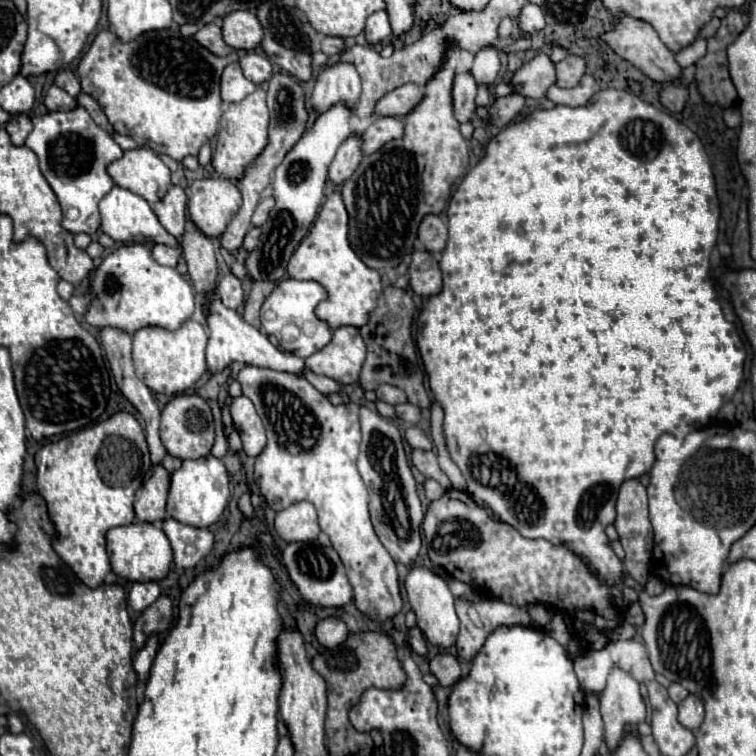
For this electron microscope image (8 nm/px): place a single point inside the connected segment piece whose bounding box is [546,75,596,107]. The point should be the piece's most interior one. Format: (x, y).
(580, 95)

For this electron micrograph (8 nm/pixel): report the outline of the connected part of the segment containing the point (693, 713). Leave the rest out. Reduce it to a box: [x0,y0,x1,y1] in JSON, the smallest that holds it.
[678,695,704,731]

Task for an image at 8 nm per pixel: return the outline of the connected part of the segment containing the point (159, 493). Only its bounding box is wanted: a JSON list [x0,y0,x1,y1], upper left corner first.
[134,465,170,523]

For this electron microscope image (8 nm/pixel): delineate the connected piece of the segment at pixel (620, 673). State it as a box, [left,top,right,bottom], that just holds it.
[600,667,646,751]

